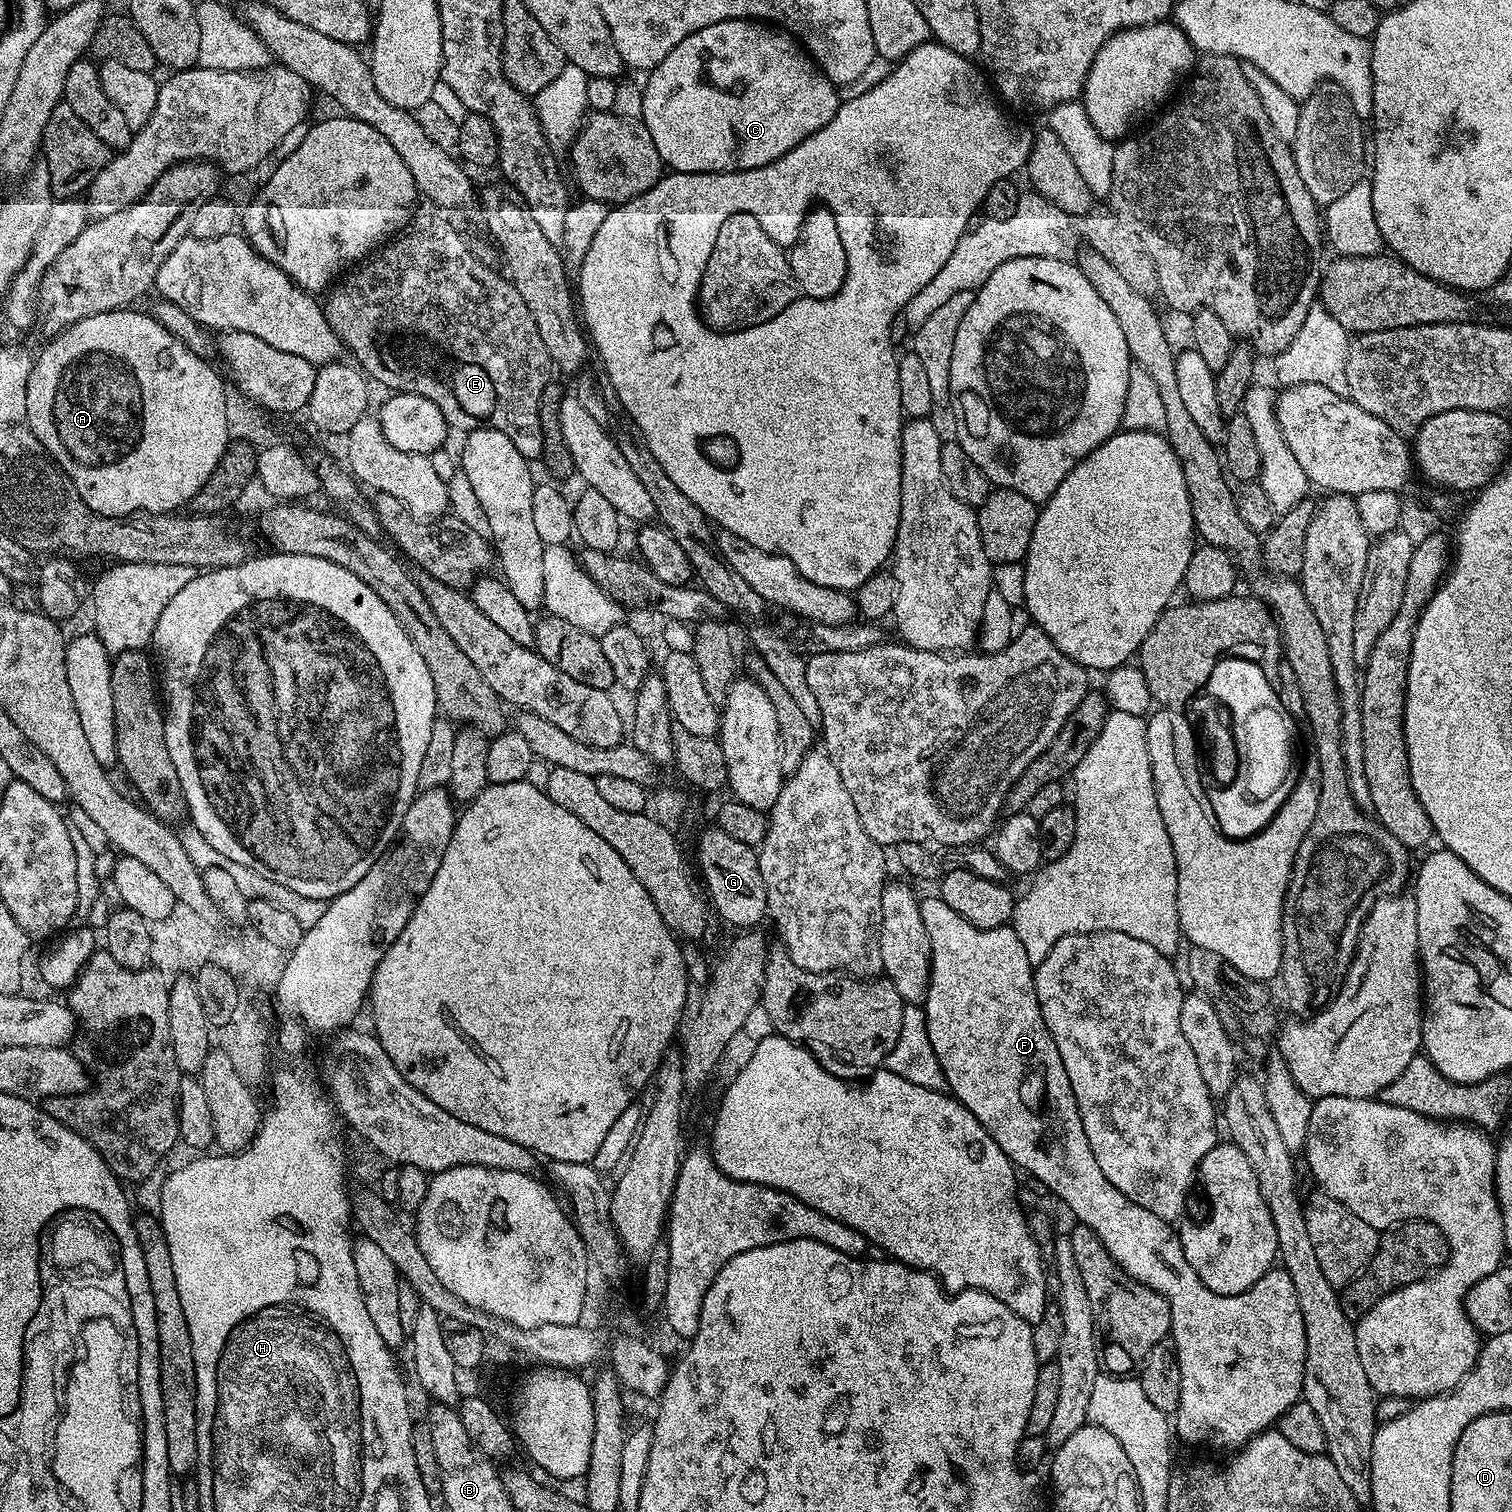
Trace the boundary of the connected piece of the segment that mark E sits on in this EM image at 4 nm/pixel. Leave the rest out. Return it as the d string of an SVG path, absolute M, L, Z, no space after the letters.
M439 211L424 212L413 215L407 228L403 229L395 238L387 241L383 246L375 249L359 266L353 267L339 282L331 285L328 296L328 308L326 304L326 315L330 326L338 333L340 339L344 341L345 349L356 355L355 363L373 381L376 380L386 387L392 388L393 393L413 392L422 398L430 398L434 406L438 406L444 415L444 421L453 429L469 427L468 420L476 420L477 425L496 428L522 454L529 462L536 462L543 457L544 439L542 438L542 426L540 425L540 410L544 396L544 387L548 384L548 368L550 361L542 337L538 332L538 326L532 320L531 312L526 306L526 302L519 296L515 288L503 275L498 276L491 272L474 253L468 249L460 232L447 220L447 215Z

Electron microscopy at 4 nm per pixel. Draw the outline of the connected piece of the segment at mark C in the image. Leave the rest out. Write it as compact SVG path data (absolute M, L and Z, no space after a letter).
M754 20L714 22L714 26L706 26L682 38L682 42L678 42L678 46L674 46L674 50L670 50L670 54L666 54L666 58L662 58L660 65L651 69L647 76L648 81L643 81L642 84L644 93L642 123L647 130L650 130L654 146L658 148L658 154L661 155L663 163L673 172L741 172L758 166L766 166L782 158L782 154L790 154L790 150L794 150L798 142L815 136L818 130L822 130L822 126L826 126L826 122L830 122L830 118L834 118L834 114L840 109L842 103L837 85L832 83L830 77L791 35Z

